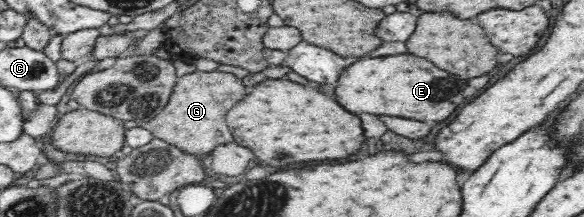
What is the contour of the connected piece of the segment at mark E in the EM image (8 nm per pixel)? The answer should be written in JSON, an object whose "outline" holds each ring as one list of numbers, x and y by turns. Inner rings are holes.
{"outline":[[399,54,399,56,385,56,385,58,359,58,337,80,335,100,341,102,341,106,349,112,369,112,369,114,377,114,377,116,399,116,399,118,411,118,411,120,419,120,419,122,441,122,441,120,449,118,461,106,461,102,465,98,463,90,467,86,465,80,461,80,445,70,439,70,429,60,417,58,413,54]]}

